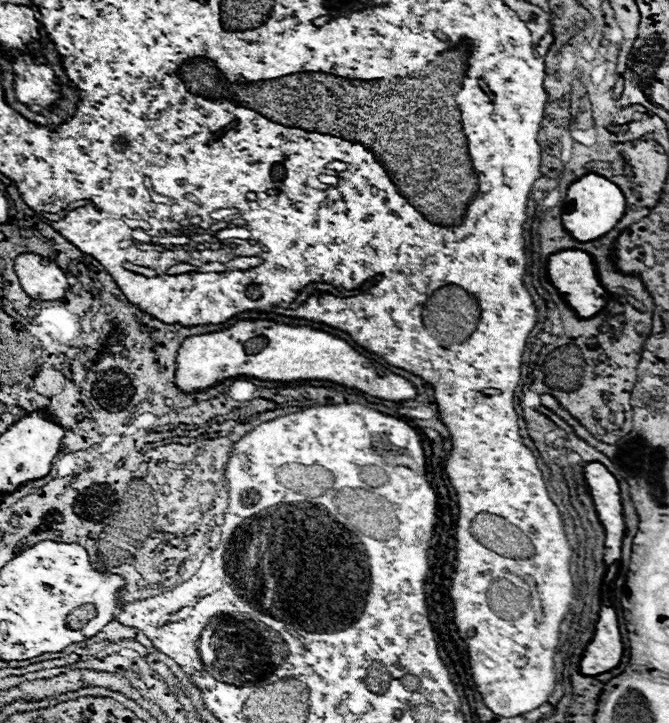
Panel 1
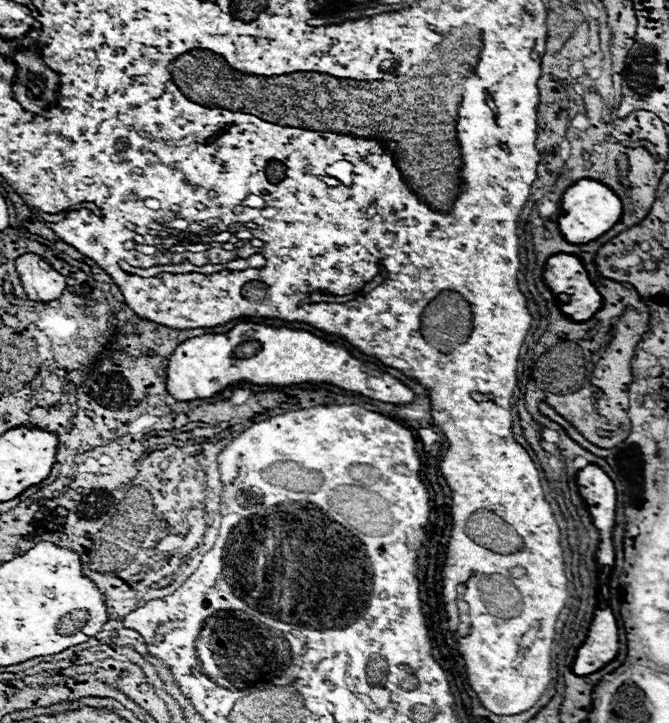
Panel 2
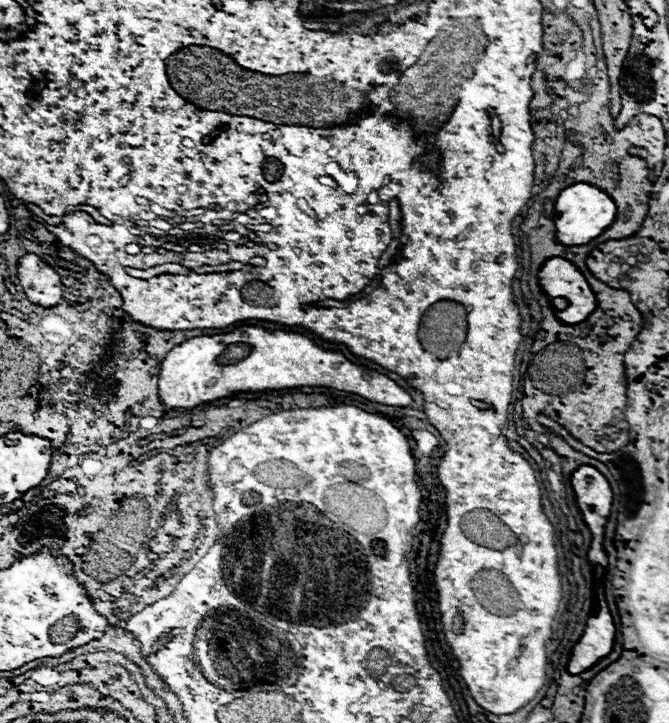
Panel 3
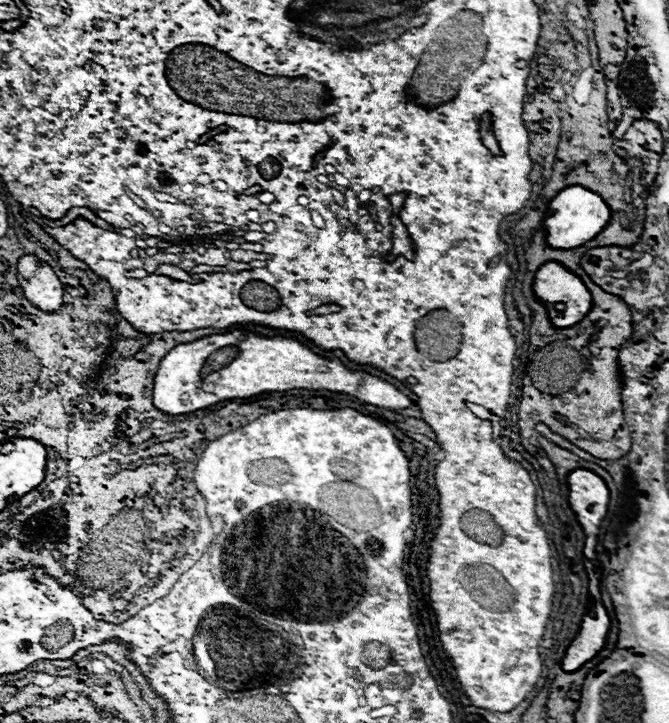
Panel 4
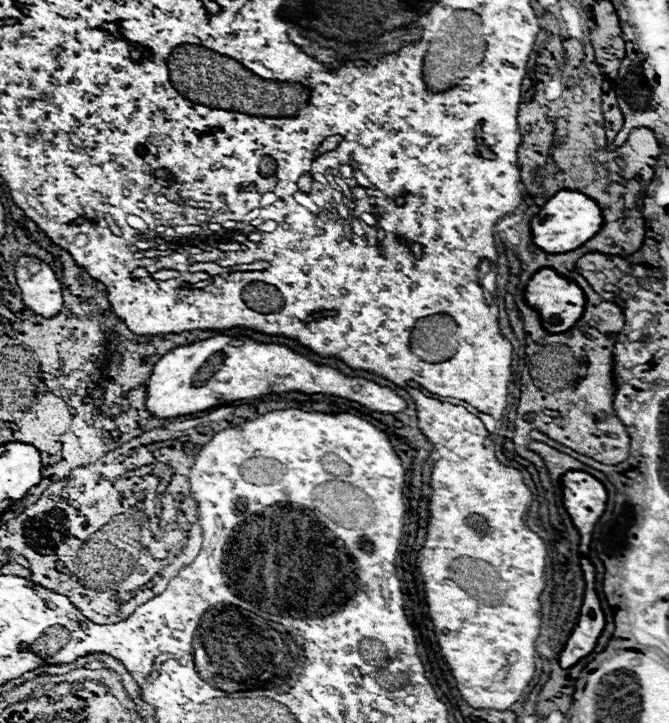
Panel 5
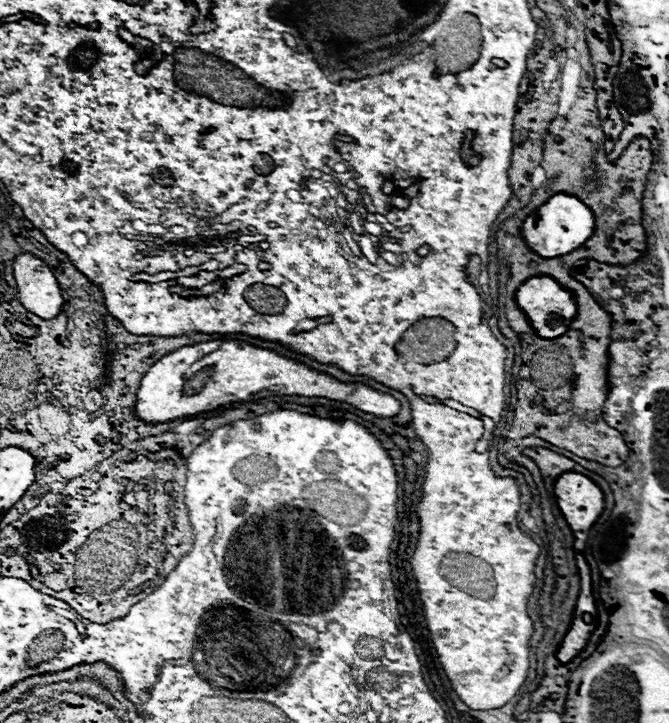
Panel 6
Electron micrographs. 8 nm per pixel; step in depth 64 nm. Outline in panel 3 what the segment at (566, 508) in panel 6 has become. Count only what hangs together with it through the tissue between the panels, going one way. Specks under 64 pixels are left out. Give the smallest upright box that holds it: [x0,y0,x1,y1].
[570,466,612,564]

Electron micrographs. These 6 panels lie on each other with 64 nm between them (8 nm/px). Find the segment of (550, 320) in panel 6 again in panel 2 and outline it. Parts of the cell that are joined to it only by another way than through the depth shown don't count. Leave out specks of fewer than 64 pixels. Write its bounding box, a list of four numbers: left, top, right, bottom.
[544,254,602,322]

